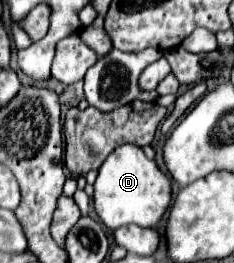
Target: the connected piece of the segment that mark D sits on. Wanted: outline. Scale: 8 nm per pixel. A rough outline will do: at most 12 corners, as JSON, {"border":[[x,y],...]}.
{"border":[[135,144],[99,168],[93,192],[109,230],[155,228],[169,178]]}

